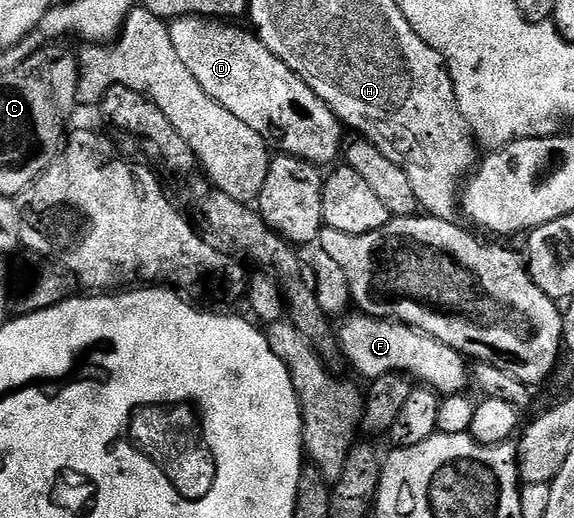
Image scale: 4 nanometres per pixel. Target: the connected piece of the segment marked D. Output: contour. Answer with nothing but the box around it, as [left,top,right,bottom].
[168,17,345,167]

